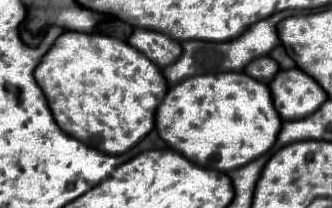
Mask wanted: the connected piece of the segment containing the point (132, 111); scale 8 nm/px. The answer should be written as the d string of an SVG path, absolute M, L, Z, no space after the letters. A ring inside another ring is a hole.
M65 31L41 59L35 69L35 79L43 89L49 109L57 121L57 125L75 139L83 141L89 147L95 147L109 155L121 155L133 149L143 137L147 137L153 129L153 115L157 111L157 103L165 97L169 89L161 69L155 63L149 63L141 51L129 47L129 43L107 37L107 35L91 35L79 31Z

